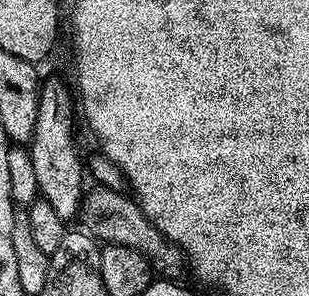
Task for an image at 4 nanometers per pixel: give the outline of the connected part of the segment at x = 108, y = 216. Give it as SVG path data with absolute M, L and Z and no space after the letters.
M102 188L92 189L92 194L83 199L83 205L77 215L82 229L86 230L92 238L103 244L124 246L141 252L151 263L152 271L163 280L182 279L183 269L188 269L189 263L176 242L170 242L167 237L145 216L138 201L124 192L113 192Z

